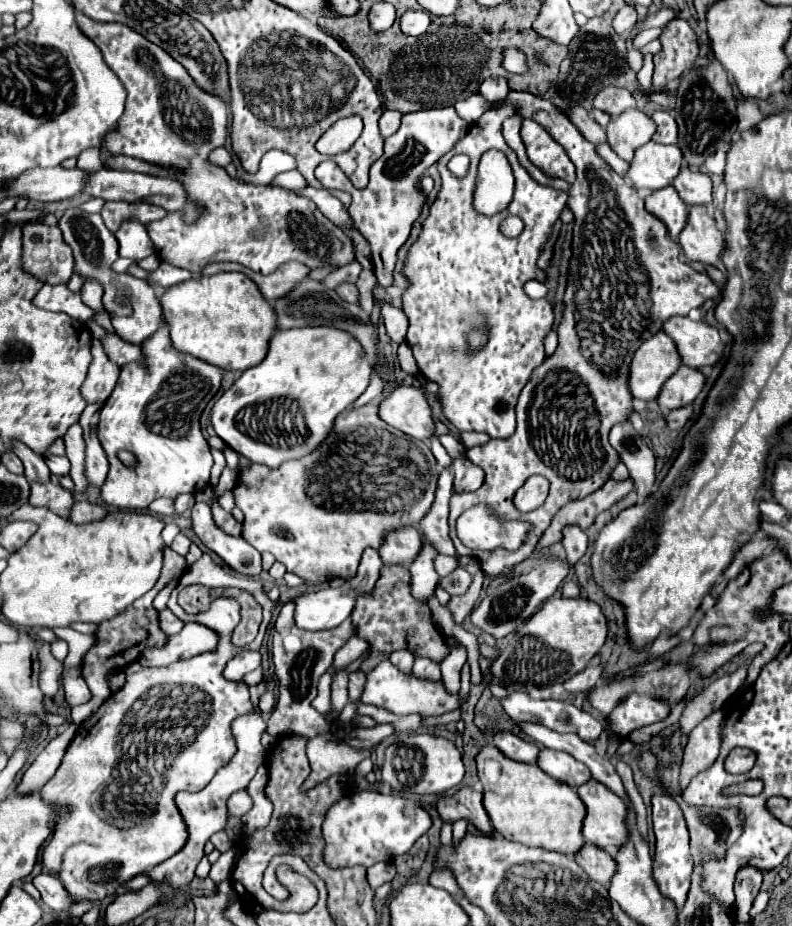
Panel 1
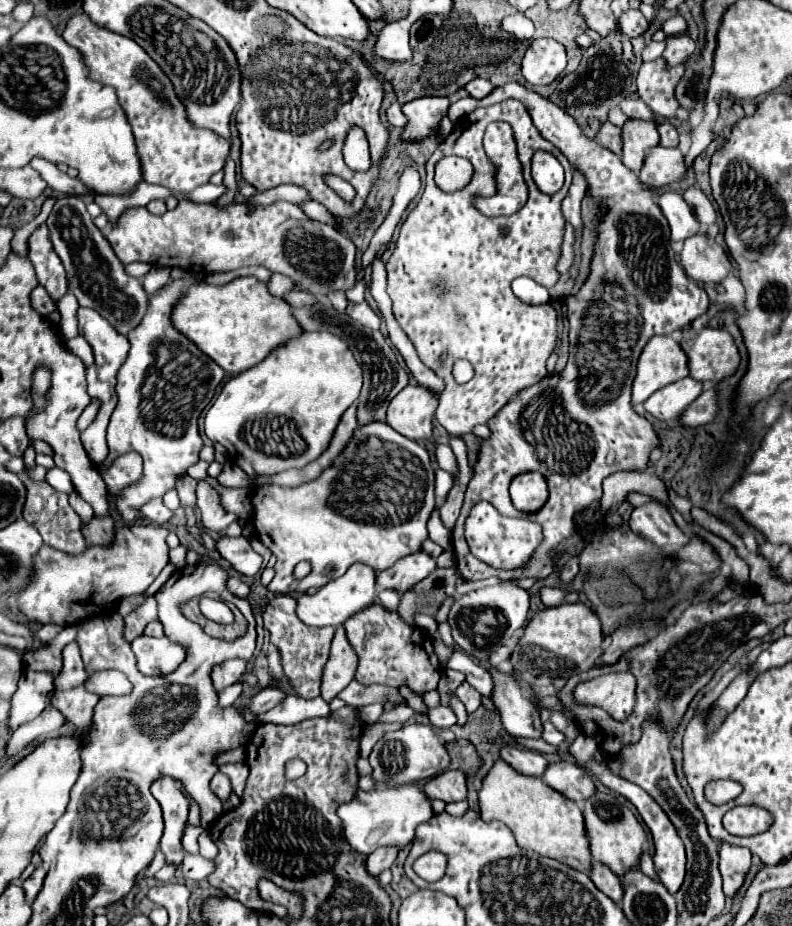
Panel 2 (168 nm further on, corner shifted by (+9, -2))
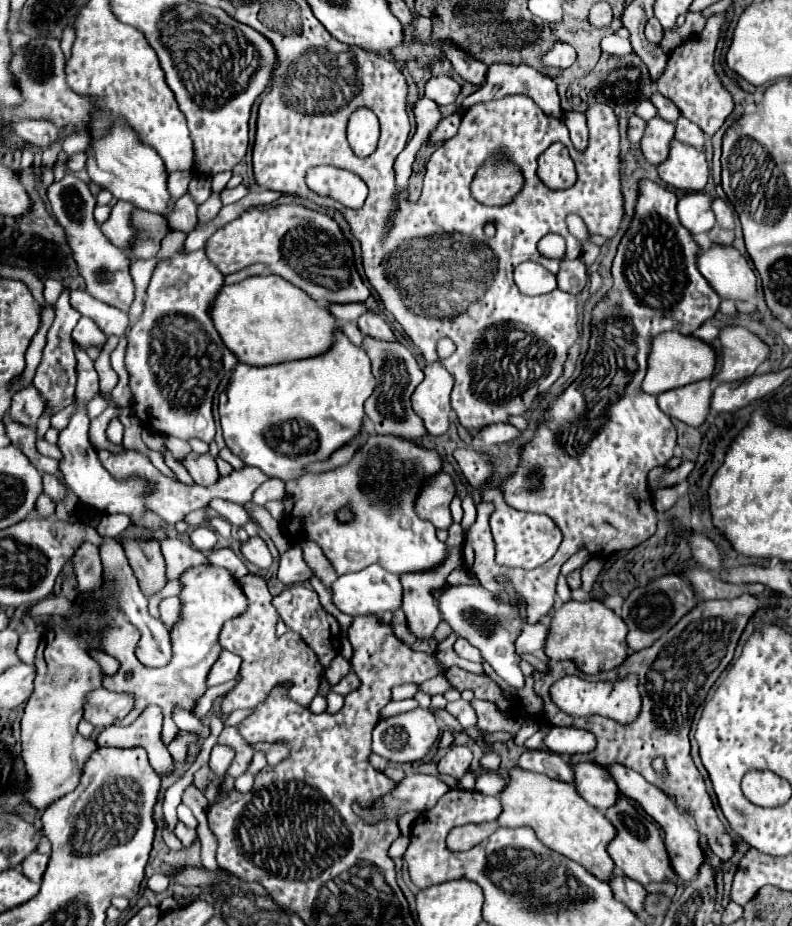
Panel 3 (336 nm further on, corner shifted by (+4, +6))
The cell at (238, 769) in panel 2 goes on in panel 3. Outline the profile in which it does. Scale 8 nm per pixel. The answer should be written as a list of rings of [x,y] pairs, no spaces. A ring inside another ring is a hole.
[[[217,743],[217,745],[213,747],[213,751],[211,751],[209,767],[211,767],[211,770],[217,776],[225,777],[226,771],[231,765],[234,757],[235,753],[233,753],[231,747],[227,747],[227,745],[219,745],[219,743]]]

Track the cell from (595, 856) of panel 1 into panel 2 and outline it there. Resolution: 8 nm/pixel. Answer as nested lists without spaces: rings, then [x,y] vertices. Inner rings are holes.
[[[592,863],[592,869],[590,869],[588,877],[592,879],[592,883],[594,883],[604,895],[608,895],[612,901],[620,901],[620,897],[622,897],[620,877],[616,877],[606,865]]]

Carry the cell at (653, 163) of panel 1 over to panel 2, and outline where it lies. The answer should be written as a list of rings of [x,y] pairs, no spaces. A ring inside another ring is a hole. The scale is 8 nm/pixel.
[[[660,145],[652,147],[640,169],[640,181],[652,187],[664,187],[682,181],[684,177],[686,177],[686,165],[684,155],[678,147],[674,149],[666,149]]]

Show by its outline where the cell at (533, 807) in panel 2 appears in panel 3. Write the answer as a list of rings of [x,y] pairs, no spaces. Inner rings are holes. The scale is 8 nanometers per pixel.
[[[515,767],[509,773],[509,783],[507,783],[505,791],[501,793],[501,803],[503,803],[503,813],[497,821],[455,827],[447,836],[447,847],[453,852],[462,852],[487,839],[499,827],[529,825],[531,829],[535,829],[537,839],[545,847],[549,847],[565,857],[571,857],[573,861],[583,865],[597,879],[607,881],[607,883],[611,881],[611,877],[615,873],[615,865],[607,853],[607,845],[617,835],[617,829],[611,825],[611,821],[599,809],[593,809],[577,793],[577,787],[573,783],[553,781],[551,777],[541,777],[539,773],[525,773],[523,769]]]

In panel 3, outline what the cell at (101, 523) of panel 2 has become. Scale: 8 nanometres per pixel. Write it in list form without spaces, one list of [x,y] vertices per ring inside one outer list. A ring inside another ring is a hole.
[[[125,539],[123,547],[145,597],[159,593],[167,585],[165,559],[159,543],[155,539]]]

